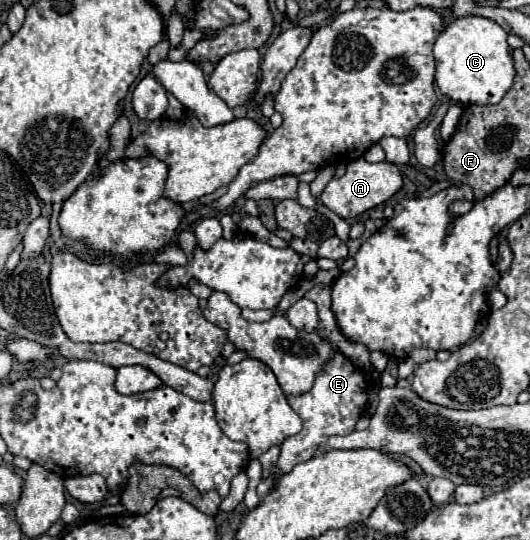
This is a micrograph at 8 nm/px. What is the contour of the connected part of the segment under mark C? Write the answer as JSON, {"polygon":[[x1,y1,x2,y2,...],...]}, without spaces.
{"polygon":[[458,17,454,19,436,39,434,43,434,59,436,59,436,85,438,89,450,97,452,101,462,101,464,105,486,105,500,103,514,79,512,67,512,49,506,41,508,33,492,19,484,17]]}

